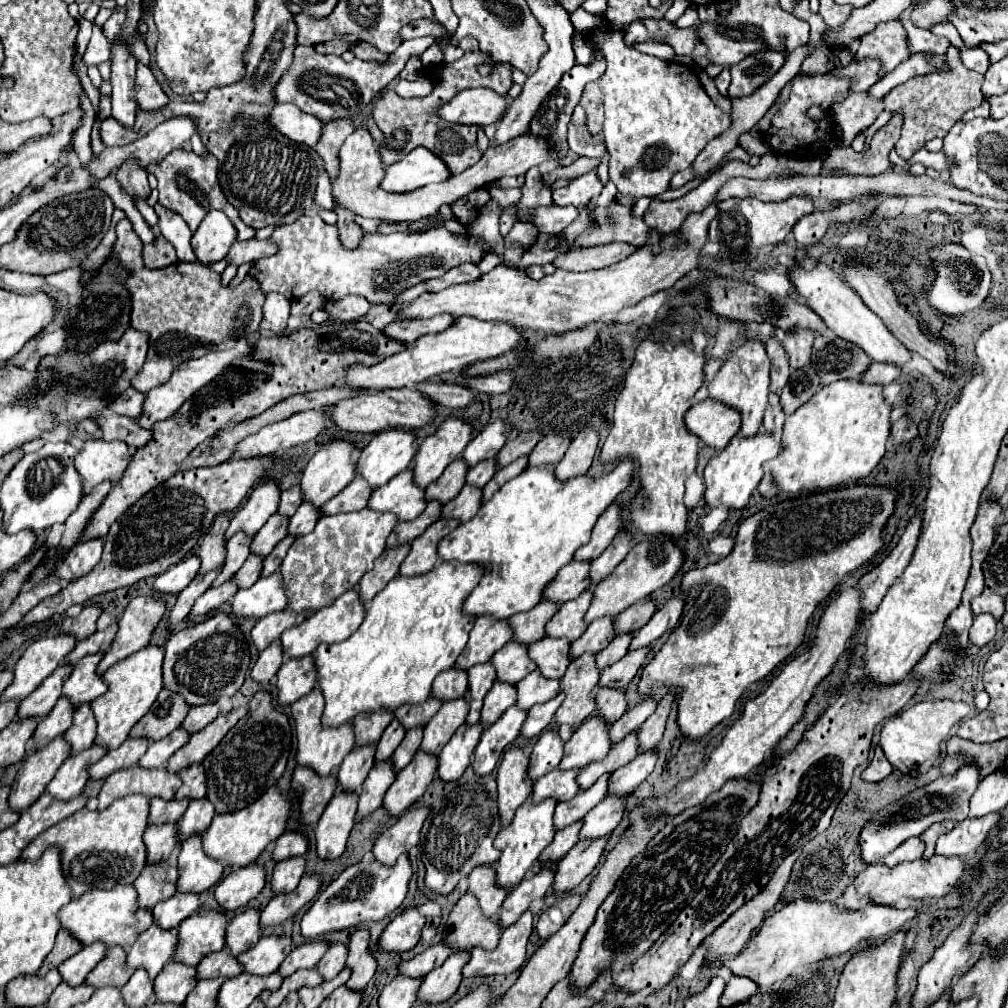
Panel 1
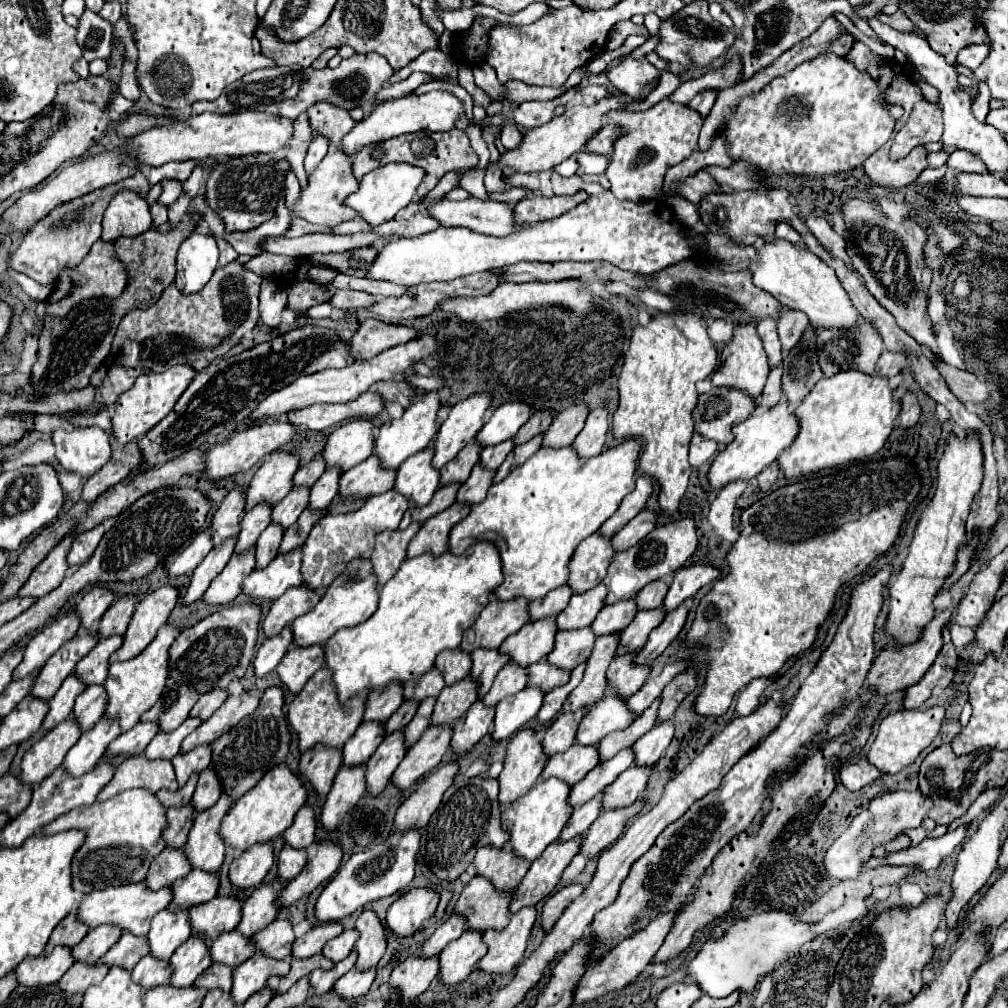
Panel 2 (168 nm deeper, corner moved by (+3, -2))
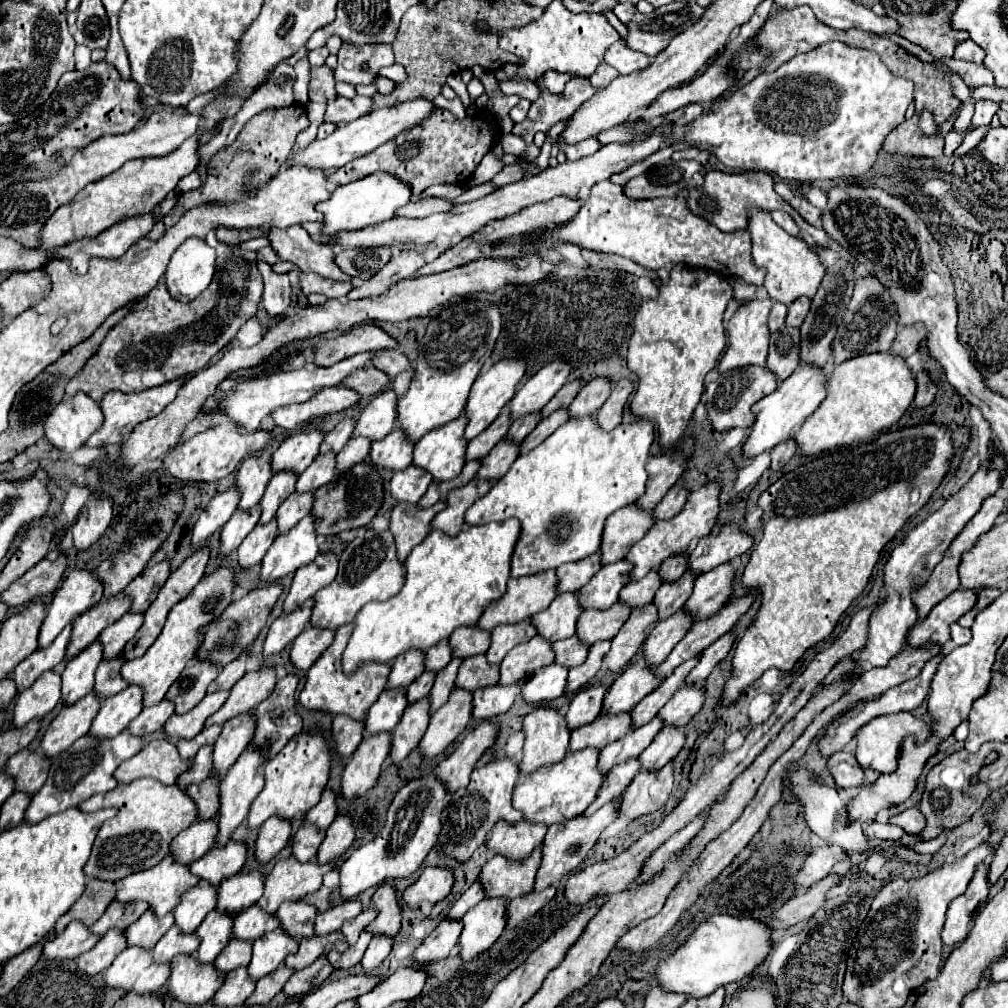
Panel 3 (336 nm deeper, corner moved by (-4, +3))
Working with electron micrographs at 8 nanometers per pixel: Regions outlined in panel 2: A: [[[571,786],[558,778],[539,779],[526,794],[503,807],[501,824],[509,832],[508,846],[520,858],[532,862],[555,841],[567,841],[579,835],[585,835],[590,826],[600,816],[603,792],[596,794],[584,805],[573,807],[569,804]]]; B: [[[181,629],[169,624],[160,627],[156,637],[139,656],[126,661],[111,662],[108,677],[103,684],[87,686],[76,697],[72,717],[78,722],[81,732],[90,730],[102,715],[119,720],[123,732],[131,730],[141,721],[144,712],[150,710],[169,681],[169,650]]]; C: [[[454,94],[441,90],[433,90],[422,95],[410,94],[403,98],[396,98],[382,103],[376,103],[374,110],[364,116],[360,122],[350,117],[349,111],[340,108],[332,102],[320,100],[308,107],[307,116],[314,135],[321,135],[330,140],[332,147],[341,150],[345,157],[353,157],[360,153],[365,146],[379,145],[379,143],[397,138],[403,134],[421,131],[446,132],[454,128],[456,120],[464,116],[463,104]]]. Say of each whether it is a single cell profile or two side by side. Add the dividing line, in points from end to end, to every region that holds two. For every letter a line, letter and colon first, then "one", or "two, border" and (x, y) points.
A: two, border (575, 807), (559, 833), (559, 840)
B: two, border (103, 684), (108, 698), (104, 710), (105, 714)
C: two, border (354, 122), (344, 134), (335, 147)

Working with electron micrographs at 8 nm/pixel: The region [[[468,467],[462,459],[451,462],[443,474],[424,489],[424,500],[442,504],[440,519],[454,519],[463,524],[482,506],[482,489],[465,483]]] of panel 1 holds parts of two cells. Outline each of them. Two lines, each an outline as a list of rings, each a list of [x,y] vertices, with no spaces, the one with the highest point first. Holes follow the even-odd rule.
[[[462,459],[451,462],[443,474],[424,489],[424,500],[426,503],[435,500],[439,504],[447,504],[447,502],[457,497],[458,492],[466,484],[467,471],[468,467]]]
[[[466,483],[457,497],[447,504],[442,504],[440,519],[454,519],[463,524],[471,520],[481,506],[482,489],[470,487]]]

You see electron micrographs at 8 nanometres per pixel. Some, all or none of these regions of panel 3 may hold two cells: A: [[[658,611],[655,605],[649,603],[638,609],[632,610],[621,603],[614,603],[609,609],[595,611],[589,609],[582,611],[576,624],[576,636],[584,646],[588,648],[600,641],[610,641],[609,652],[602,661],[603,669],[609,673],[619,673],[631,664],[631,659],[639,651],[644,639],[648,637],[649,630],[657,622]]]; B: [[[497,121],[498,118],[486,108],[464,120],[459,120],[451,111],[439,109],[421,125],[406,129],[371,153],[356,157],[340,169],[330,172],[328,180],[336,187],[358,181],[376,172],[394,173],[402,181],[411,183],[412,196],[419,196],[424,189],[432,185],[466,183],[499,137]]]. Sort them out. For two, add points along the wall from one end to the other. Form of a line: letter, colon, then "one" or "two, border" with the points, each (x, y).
A: two, border (632, 610), (621, 627), (609, 640)
B: one

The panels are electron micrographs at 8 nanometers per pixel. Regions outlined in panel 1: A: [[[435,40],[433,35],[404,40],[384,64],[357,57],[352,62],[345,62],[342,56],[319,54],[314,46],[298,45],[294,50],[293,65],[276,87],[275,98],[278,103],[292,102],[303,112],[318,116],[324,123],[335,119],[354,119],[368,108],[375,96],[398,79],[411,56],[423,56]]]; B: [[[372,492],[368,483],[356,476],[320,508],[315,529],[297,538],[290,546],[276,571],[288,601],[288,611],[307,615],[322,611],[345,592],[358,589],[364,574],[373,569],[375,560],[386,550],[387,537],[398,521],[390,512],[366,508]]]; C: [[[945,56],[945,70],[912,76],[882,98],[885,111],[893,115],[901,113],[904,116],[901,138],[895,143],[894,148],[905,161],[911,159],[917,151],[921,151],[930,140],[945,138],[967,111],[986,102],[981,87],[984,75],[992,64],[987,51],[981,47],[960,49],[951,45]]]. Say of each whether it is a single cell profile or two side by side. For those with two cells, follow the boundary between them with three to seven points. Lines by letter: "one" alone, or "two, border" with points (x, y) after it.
A: one
B: two, border (365, 507), (357, 511), (334, 513), (320, 517)
C: two, border (960, 49), (962, 62), (967, 67), (983, 75)

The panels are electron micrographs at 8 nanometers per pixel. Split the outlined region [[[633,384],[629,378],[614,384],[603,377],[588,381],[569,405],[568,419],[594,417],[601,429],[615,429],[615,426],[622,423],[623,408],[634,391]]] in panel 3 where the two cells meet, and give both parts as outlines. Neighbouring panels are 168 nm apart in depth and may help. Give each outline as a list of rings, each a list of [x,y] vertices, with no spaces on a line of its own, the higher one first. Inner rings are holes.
[[[603,377],[588,381],[577,393],[568,408],[568,419],[594,417],[609,397],[612,384]]]
[[[623,378],[612,384],[611,394],[594,416],[597,426],[603,430],[611,431],[615,429],[615,426],[622,423],[623,408],[628,401],[629,395],[634,391],[633,384],[629,378]]]

